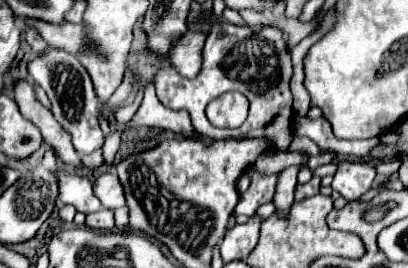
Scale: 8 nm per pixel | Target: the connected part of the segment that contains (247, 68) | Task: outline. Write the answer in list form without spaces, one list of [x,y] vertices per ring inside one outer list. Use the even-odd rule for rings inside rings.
[[[212,22],[202,48],[202,68],[196,78],[182,78],[172,64],[158,70],[154,82],[158,98],[170,110],[186,110],[190,114],[192,126],[198,134],[212,136],[214,140],[224,138],[262,138],[266,136],[278,152],[288,152],[292,142],[292,62],[286,46],[284,32],[276,26],[236,26],[228,22]],[[226,90],[242,92],[250,102],[250,112],[246,122],[238,130],[216,130],[204,116],[204,108],[210,100],[218,98]]]

